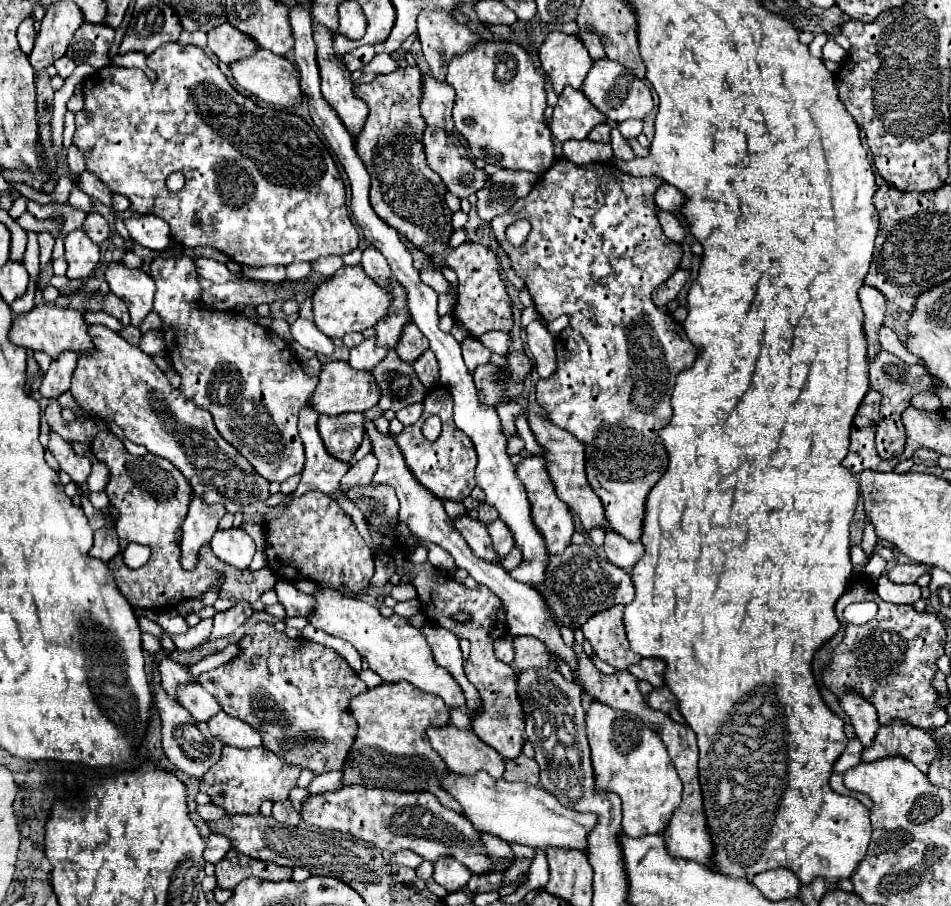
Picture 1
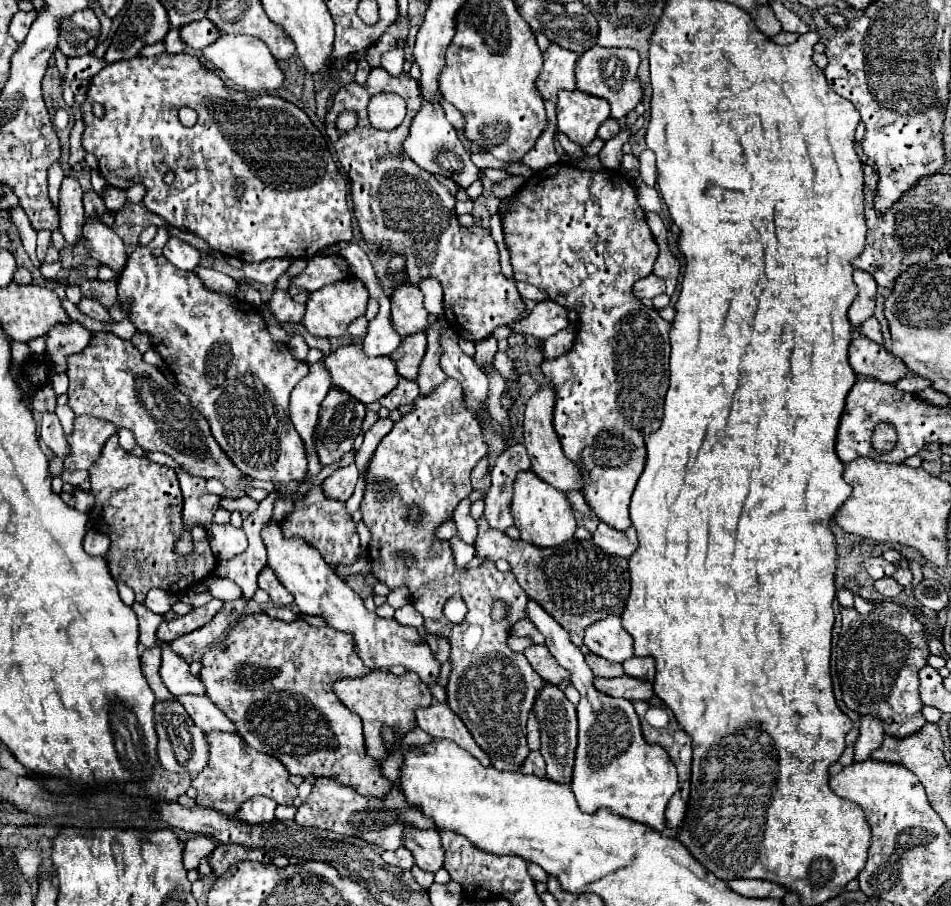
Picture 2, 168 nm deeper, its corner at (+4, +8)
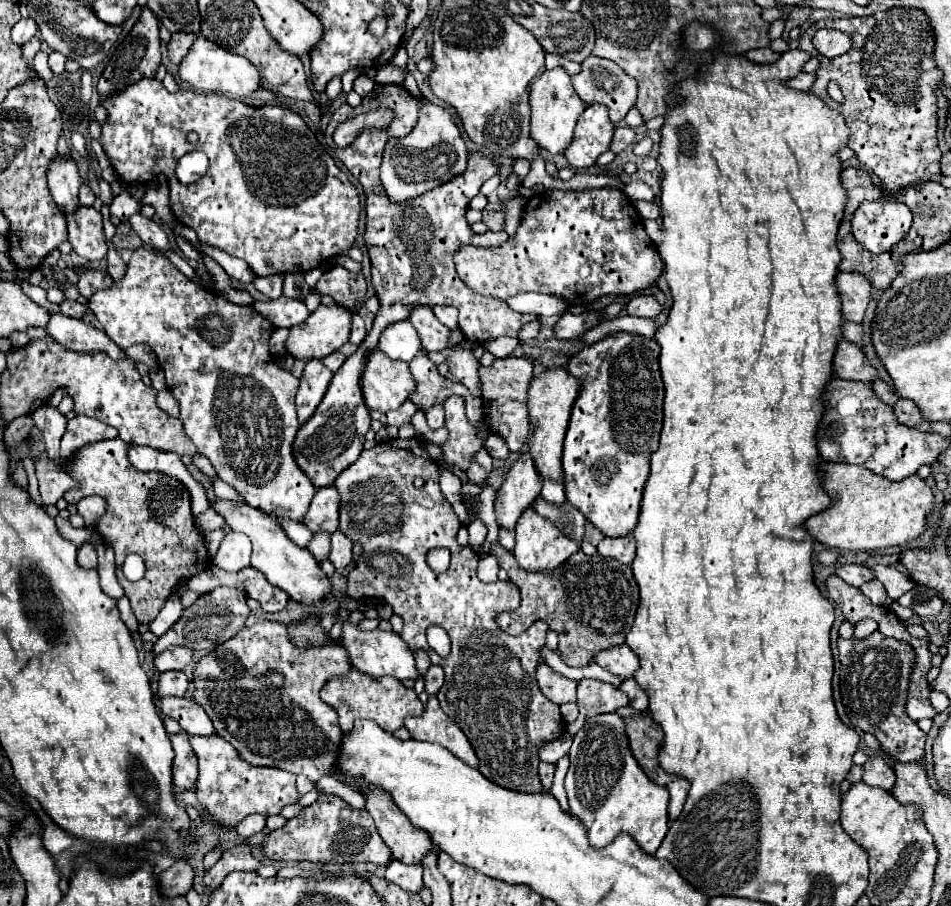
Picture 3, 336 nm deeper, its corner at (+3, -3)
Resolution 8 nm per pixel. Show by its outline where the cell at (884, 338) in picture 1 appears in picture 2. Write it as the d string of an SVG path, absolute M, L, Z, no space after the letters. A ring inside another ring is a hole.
M876 318L866 320L866 322L858 328L858 332L862 332L866 338L870 338L870 340L876 342L876 344L884 344L884 338L882 338L882 332L880 332L880 322L878 322Z

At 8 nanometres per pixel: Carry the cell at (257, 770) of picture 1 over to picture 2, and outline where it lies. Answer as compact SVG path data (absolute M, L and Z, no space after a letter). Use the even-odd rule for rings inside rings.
M210 732L208 744L210 744L210 760L204 766L204 770L192 780L192 786L198 792L196 796L198 806L216 808L228 816L234 816L240 810L240 806L256 794L268 796L278 804L292 804L292 800L298 796L296 786L288 780L290 774L284 768L284 764L268 754L256 752L238 734Z

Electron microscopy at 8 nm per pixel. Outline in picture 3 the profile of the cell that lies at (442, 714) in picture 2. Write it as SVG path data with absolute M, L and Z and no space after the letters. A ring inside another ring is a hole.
M429 697L425 711L419 717L407 717L405 729L411 733L417 741L431 741L443 745L447 751L451 751L455 757L465 761L471 767L477 767L477 755L467 741L465 733L445 717L445 713L439 707L437 697Z

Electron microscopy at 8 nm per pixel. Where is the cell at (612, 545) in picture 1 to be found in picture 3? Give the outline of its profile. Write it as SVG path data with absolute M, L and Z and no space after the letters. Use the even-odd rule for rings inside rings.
M631 533L625 537L617 537L617 539L605 537L597 545L597 549L603 557L613 557L625 565L631 565L631 561L635 559L635 537Z

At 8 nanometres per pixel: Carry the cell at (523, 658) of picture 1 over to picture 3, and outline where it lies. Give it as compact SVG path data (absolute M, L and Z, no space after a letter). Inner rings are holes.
M549 665L537 667L537 681L543 695L557 705L577 701L577 681L557 675Z

